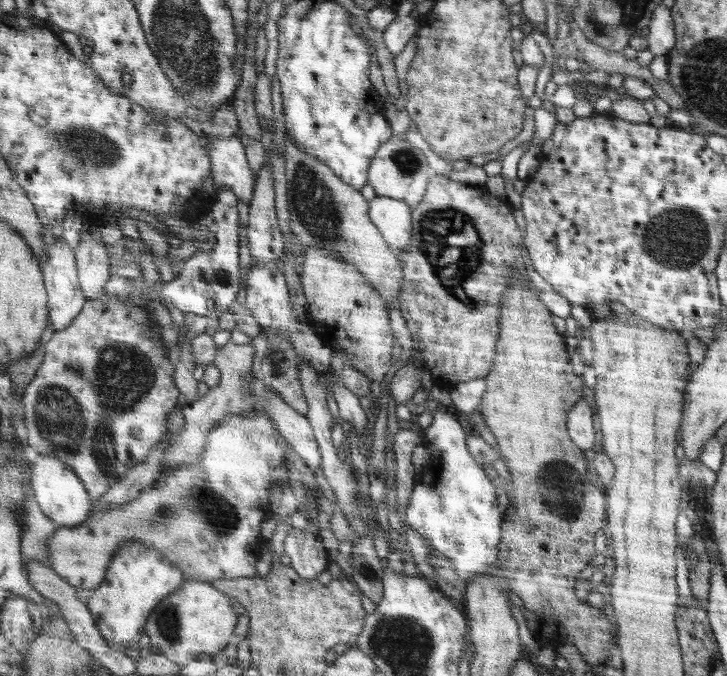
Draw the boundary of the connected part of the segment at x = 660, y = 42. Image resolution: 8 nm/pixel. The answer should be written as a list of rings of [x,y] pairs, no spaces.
[[[663,3],[658,4],[652,13],[649,26],[646,28],[648,50],[654,57],[668,57],[676,46],[676,25],[673,23],[671,9]]]

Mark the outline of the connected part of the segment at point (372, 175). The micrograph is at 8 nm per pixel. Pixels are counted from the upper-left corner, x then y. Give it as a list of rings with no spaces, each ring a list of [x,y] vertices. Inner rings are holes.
[[[396,135],[377,151],[368,172],[368,184],[379,196],[388,196],[395,200],[402,200],[406,204],[416,207],[428,191],[428,162],[426,156],[414,148],[410,142],[400,140]]]

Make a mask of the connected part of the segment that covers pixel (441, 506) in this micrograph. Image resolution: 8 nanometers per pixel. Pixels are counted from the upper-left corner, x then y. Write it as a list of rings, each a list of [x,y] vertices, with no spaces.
[[[436,412],[430,426],[427,427],[424,434],[424,444],[431,454],[431,463],[438,466],[448,466],[440,468],[434,480],[436,484],[428,482],[417,482],[414,485],[409,505],[404,512],[407,523],[417,530],[438,552],[449,557],[457,569],[457,575],[468,584],[470,579],[476,579],[478,575],[485,575],[496,567],[497,554],[500,550],[500,524],[502,524],[502,512],[498,510],[498,496],[494,484],[490,484],[488,476],[484,474],[482,468],[472,460],[470,452],[466,450],[466,434],[464,428],[452,418],[452,414],[447,412]]]

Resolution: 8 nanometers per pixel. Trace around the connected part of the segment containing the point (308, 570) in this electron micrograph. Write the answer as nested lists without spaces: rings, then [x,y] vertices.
[[[292,527],[284,540],[284,552],[290,557],[290,566],[306,580],[314,580],[326,570],[328,558],[319,534],[308,538],[300,528]]]

